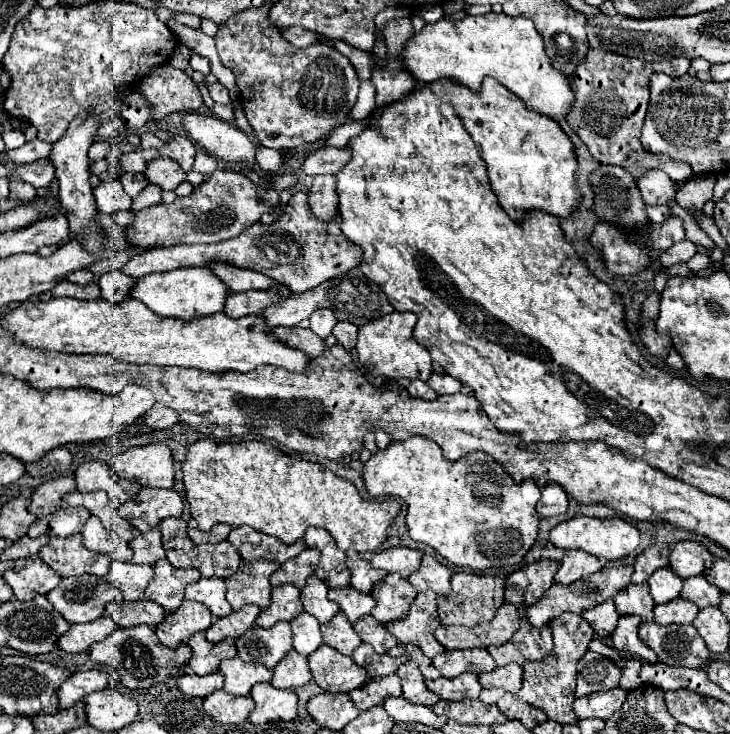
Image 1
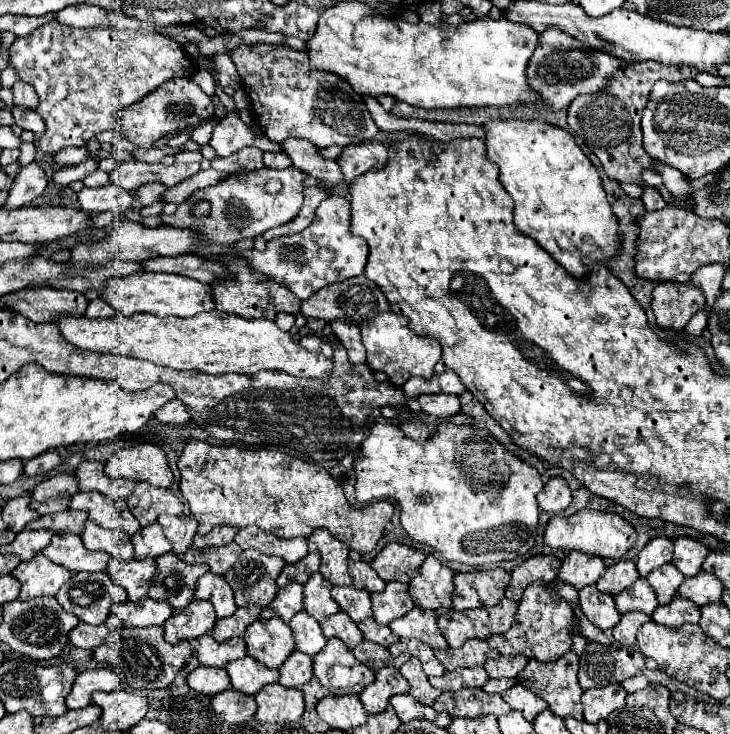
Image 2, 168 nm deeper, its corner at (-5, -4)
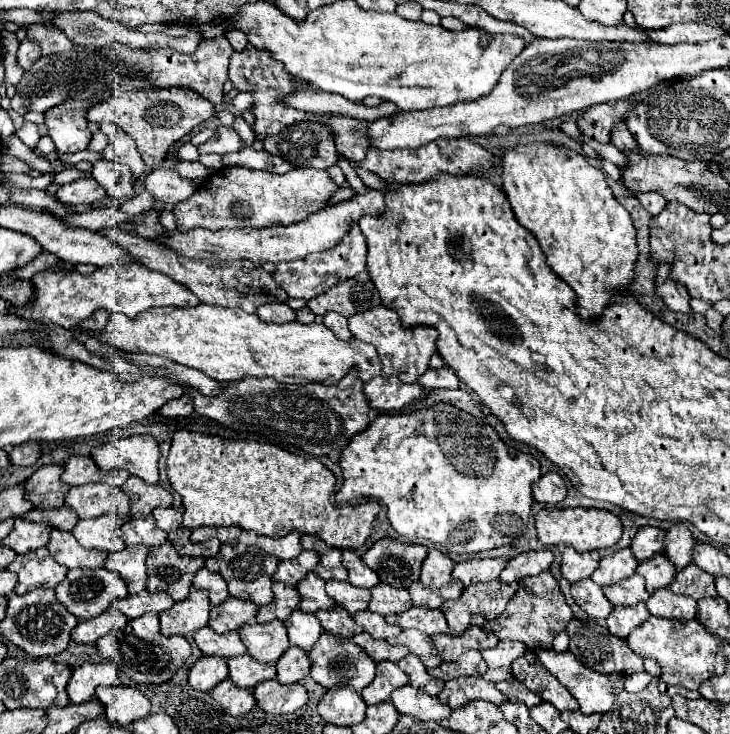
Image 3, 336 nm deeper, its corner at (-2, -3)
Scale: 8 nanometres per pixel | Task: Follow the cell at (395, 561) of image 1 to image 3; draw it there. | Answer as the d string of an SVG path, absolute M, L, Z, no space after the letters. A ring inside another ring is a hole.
M378 539L364 555L364 563L372 567L380 581L392 587L410 587L420 577L420 567L428 549L424 545L400 543L396 539Z

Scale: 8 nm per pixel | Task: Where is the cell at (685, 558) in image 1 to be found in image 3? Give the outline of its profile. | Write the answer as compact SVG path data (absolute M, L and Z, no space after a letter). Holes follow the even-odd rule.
M676 523L666 533L664 543L664 555L674 563L674 567L680 571L684 565L692 561L692 549L694 549L694 537L690 529L684 523Z

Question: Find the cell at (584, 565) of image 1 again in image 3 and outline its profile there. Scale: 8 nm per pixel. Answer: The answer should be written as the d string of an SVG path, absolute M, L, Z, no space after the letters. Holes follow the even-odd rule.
M566 547L562 551L562 567L560 567L560 571L570 583L576 583L580 579L590 577L596 567L598 567L598 561L588 551L578 553L574 547Z

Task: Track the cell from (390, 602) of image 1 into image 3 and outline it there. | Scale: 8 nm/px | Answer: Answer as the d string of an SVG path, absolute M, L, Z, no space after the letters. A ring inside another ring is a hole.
M378 583L370 591L372 591L372 599L370 599L368 609L374 613L380 613L384 617L402 613L412 607L410 593L406 589L396 589L386 583Z

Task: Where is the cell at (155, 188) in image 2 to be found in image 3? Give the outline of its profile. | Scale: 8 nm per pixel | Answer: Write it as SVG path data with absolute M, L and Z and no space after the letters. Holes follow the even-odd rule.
M154 169L144 177L144 187L162 203L176 205L188 199L198 187L192 179L182 179L174 169Z

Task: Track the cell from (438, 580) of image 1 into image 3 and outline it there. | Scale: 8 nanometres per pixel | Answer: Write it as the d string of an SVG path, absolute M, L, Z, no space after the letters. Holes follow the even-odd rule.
M430 549L424 565L420 581L408 587L414 605L438 609L448 599L458 599L462 593L462 583L452 577L454 561L438 549Z

